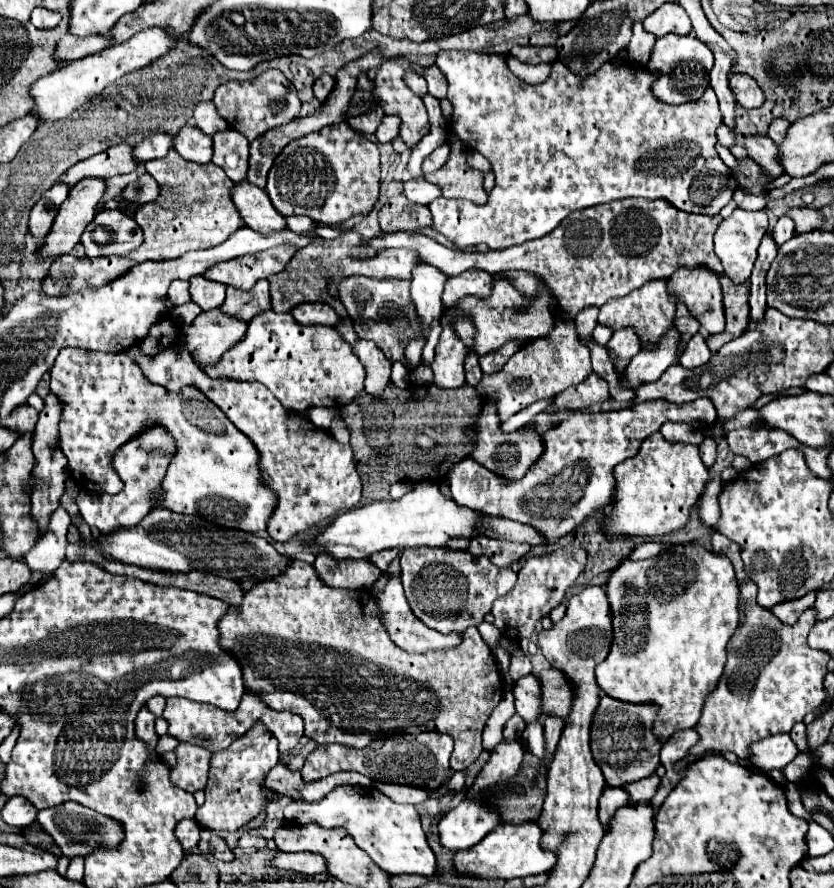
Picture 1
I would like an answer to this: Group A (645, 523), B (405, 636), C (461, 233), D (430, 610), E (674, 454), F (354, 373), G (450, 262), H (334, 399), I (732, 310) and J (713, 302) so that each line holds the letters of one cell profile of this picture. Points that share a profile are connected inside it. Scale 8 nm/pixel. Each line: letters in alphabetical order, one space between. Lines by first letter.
A E
B
C
D
F H
G
I
J

